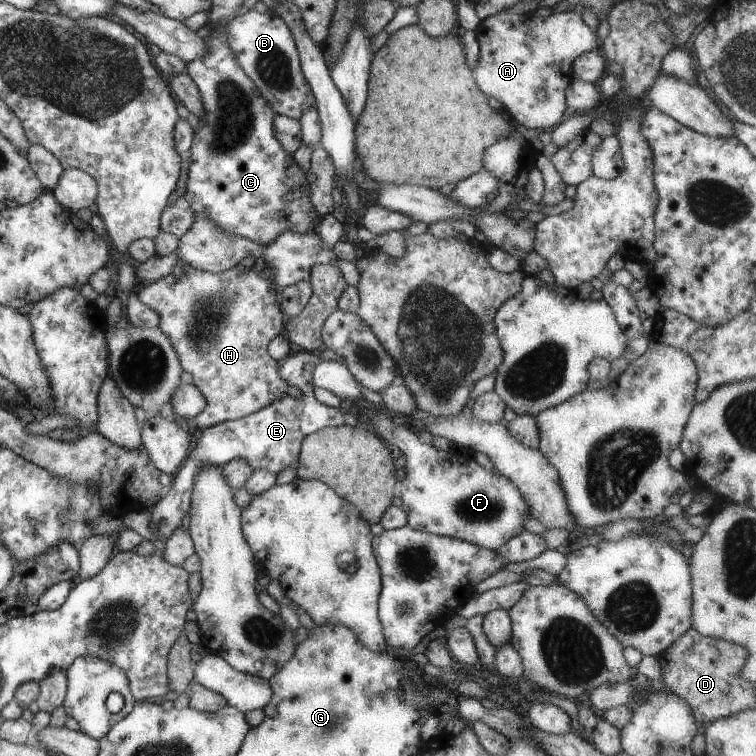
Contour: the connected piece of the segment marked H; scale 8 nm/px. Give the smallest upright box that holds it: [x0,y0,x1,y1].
[135,260,290,431]

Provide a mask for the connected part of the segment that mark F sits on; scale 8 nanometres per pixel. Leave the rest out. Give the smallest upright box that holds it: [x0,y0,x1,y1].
[373,412,530,550]

